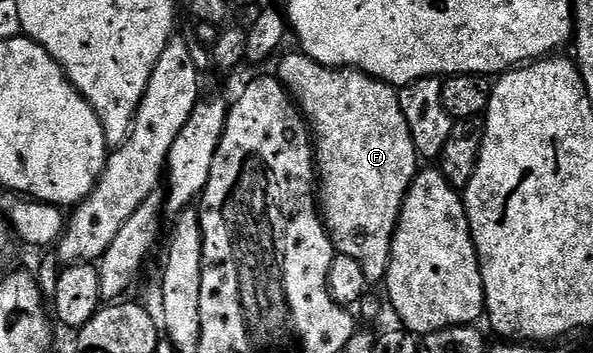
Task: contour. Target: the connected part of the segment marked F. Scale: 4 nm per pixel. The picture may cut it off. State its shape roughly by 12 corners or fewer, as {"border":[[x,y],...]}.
{"border":[[289,54],[336,253],[384,283],[419,155],[399,93]]}

